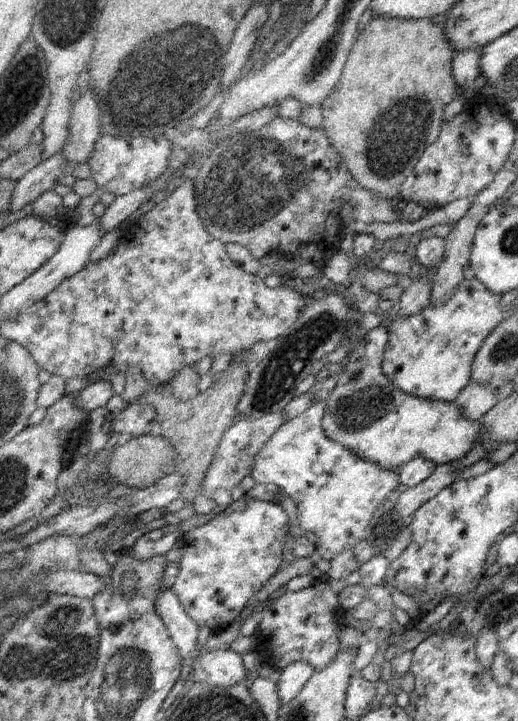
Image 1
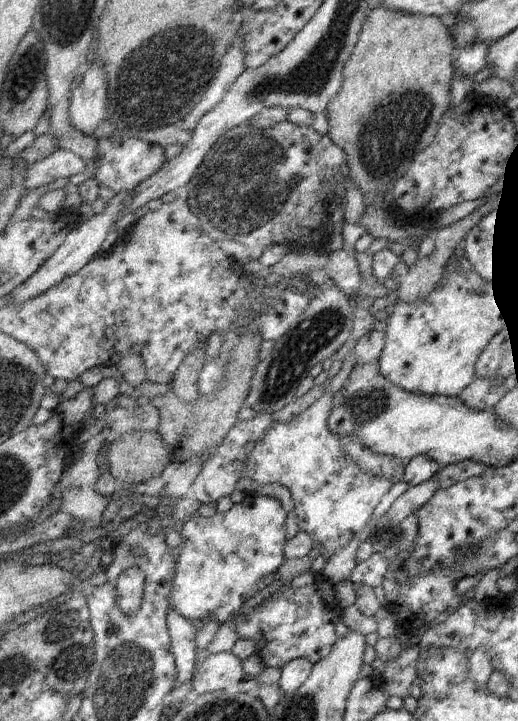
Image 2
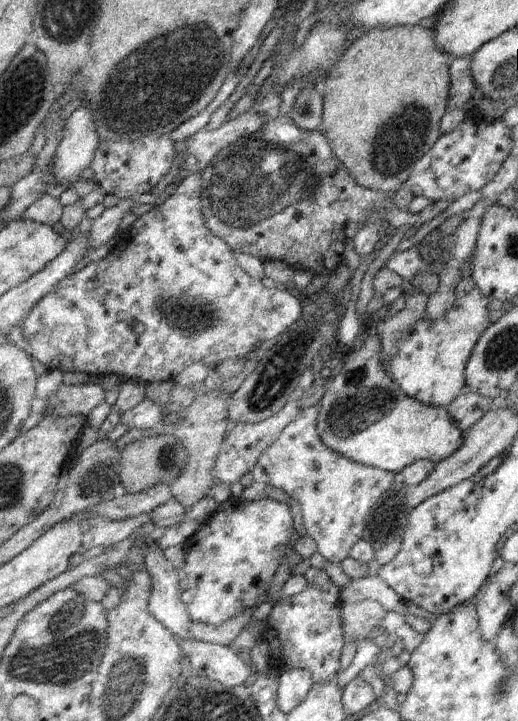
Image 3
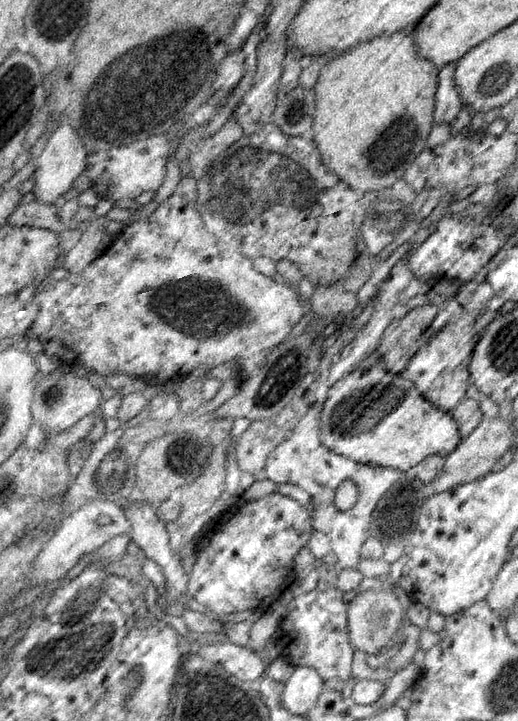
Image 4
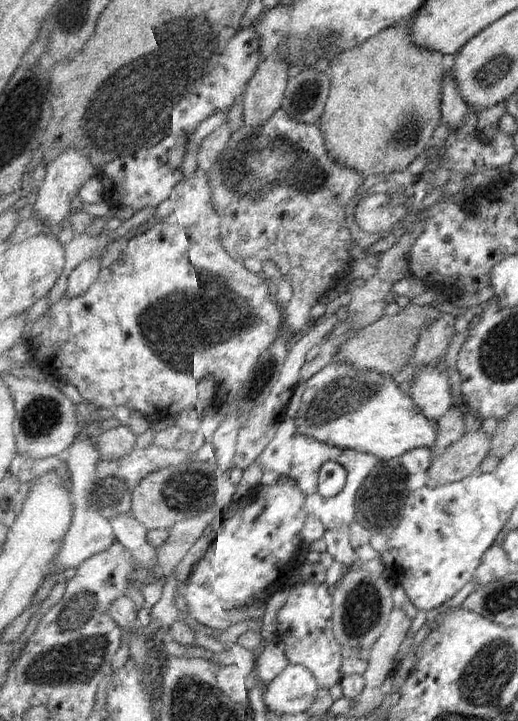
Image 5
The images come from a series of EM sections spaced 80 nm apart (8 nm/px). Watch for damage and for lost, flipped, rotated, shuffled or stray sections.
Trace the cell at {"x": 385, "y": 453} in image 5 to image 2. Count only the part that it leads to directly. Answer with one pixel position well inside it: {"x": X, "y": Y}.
{"x": 389, "y": 420}

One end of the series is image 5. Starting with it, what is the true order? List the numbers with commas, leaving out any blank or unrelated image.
5, 4, 3, 1, 2

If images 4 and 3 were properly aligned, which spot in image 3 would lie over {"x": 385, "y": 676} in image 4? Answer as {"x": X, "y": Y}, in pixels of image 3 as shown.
{"x": 376, "y": 679}

